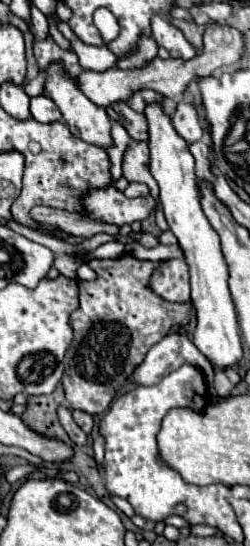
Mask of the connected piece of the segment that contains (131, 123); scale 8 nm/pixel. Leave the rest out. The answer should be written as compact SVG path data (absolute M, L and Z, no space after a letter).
M127 103L113 105L117 113L121 113L123 127L131 135L133 141L147 141L149 139L149 129L147 129L147 119L141 113L135 113Z

